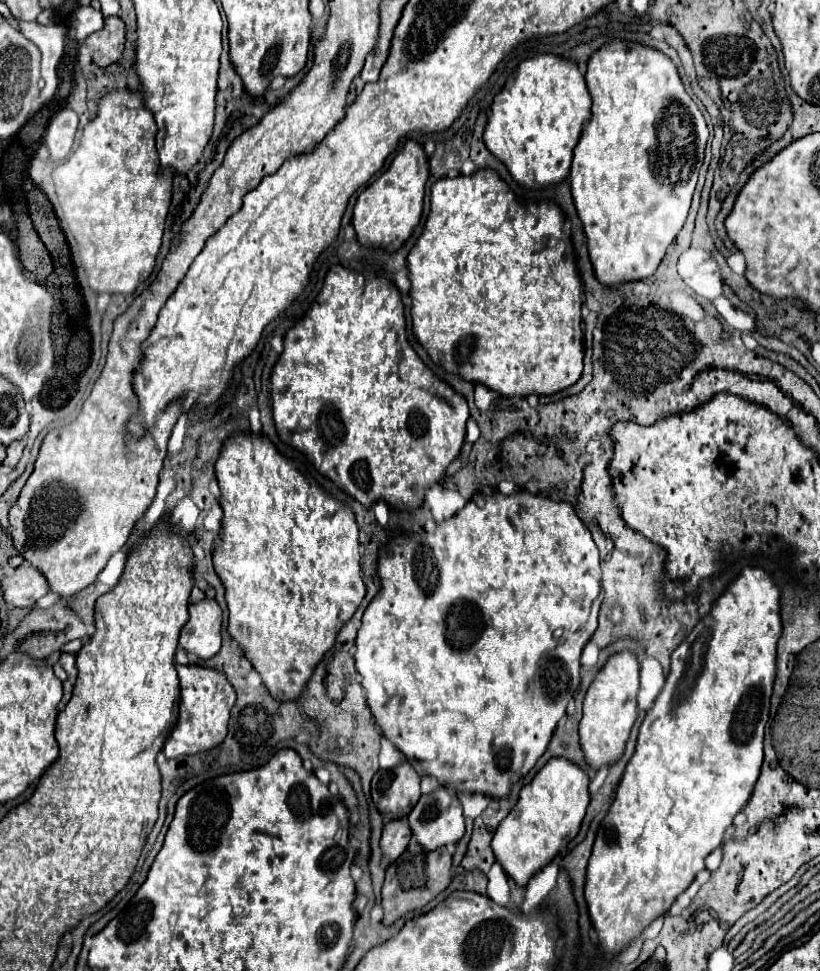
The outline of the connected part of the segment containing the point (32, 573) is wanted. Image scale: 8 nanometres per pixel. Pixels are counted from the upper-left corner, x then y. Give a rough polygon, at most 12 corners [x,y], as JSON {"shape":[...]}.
{"shape":[[27,562],[1,580],[7,606],[33,608],[49,592]]}

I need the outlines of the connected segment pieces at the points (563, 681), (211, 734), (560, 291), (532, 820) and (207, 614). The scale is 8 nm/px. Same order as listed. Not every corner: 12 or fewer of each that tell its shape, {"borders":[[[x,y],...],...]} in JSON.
{"borders":[[[471,500],[381,548],[375,724],[507,798],[597,628],[567,502]],[[177,664],[179,720],[163,754],[211,750],[227,736],[235,690],[223,672]],[[431,186],[411,330],[445,372],[551,396],[583,372],[553,202]],[[551,758],[491,840],[517,886],[577,836],[587,774]],[[215,600],[189,606],[179,646],[201,660],[221,648]]]}

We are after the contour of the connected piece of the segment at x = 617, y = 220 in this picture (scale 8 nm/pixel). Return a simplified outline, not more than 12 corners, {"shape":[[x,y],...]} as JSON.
{"shape":[[639,44],[587,64],[571,196],[603,286],[683,228],[709,130]]}

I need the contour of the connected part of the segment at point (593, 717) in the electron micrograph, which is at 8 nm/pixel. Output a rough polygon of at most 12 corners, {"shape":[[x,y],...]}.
{"shape":[[609,658],[583,700],[585,762],[615,764],[637,720],[639,662]]}

